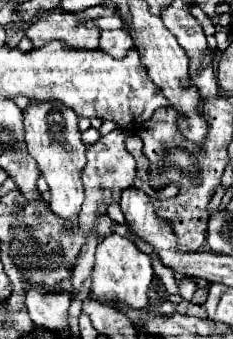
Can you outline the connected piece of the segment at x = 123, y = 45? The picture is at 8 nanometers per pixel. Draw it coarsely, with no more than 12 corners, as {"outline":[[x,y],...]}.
{"outline":[[126,29],[102,31],[100,49],[122,59],[134,47]]}

